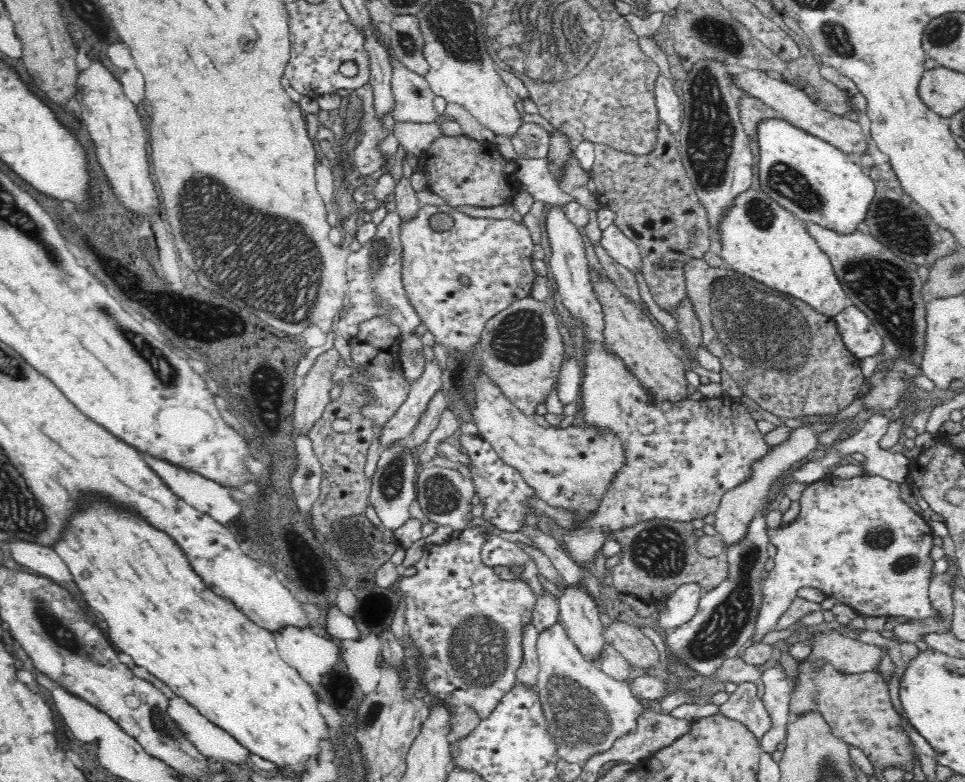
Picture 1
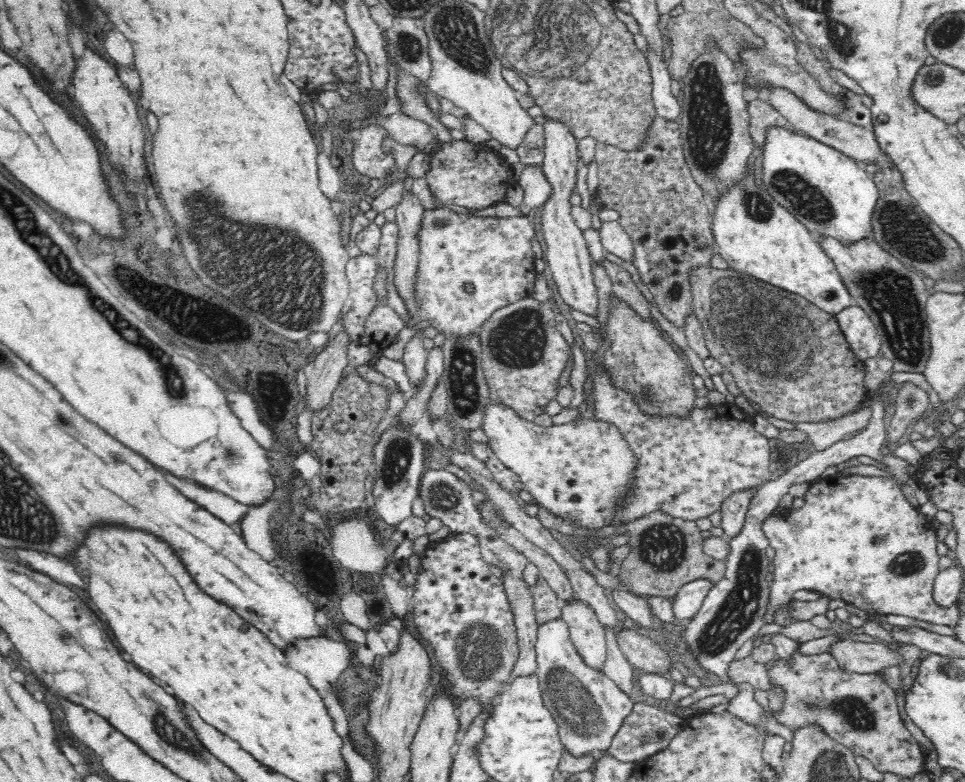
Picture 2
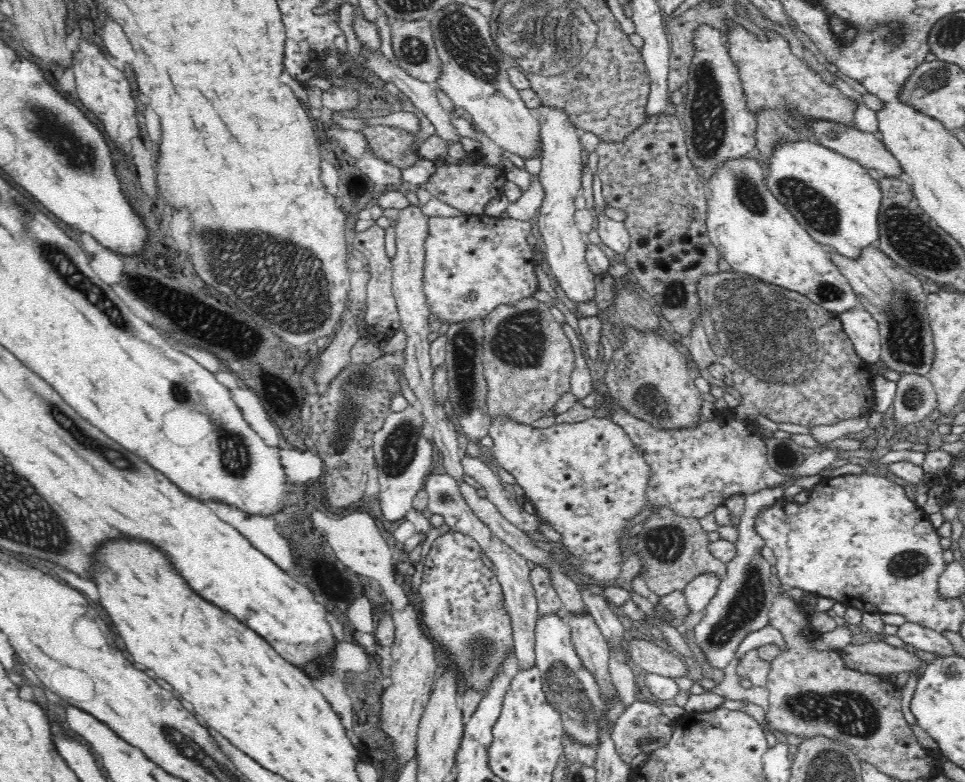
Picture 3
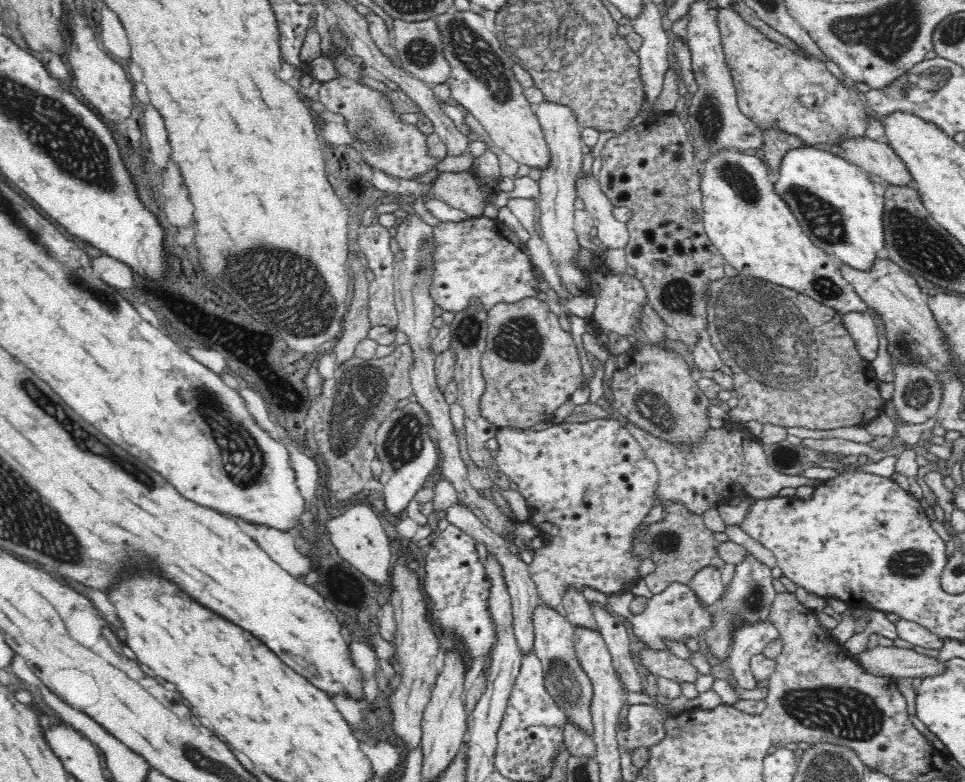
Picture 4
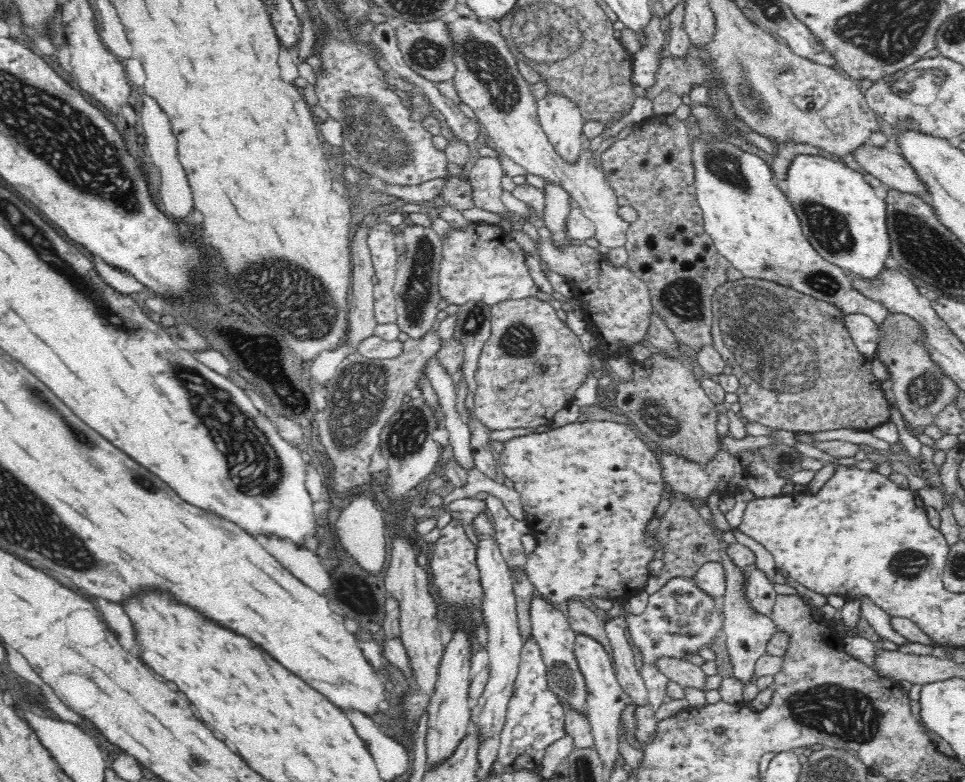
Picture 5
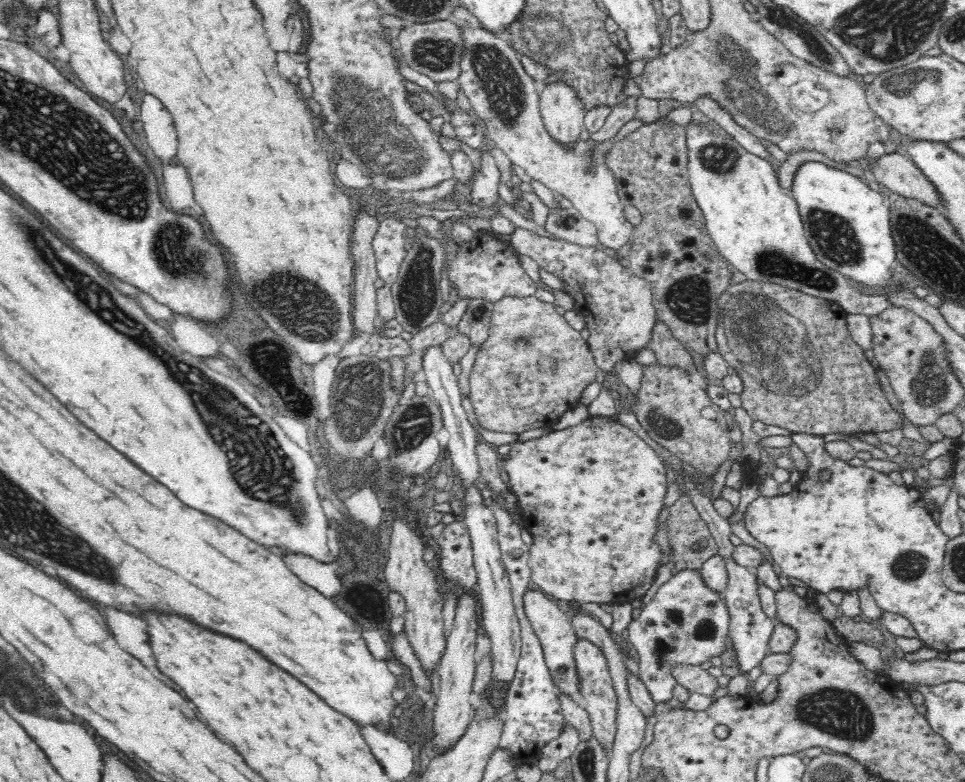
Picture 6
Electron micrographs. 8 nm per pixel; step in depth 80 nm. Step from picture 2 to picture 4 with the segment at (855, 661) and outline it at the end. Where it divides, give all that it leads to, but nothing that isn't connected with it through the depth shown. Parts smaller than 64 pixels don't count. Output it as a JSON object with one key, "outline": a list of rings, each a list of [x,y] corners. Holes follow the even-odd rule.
{"outline":[[[878,645],[868,648],[864,654],[853,656],[856,662],[877,677],[913,678],[924,680],[944,674],[948,670],[946,661],[938,660],[929,652]]]}

